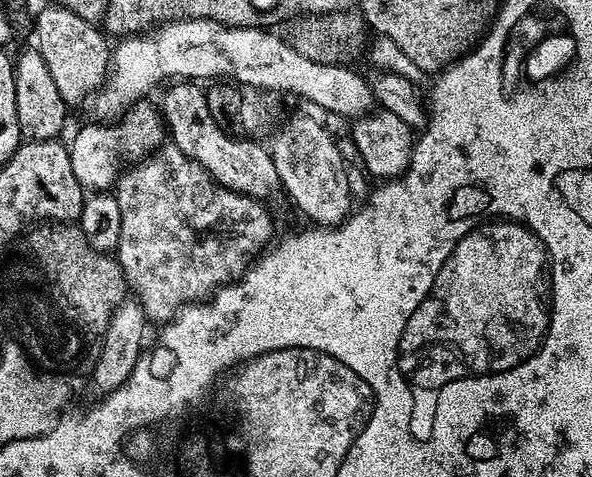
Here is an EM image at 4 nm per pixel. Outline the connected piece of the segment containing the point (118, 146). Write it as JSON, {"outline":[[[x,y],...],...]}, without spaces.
{"outline":[[[148,100],[140,101],[117,122],[87,122],[69,141],[70,166],[79,184],[87,191],[107,191],[115,185],[122,168],[120,156],[129,160],[145,159],[163,144],[166,138],[163,117],[150,103]]]}

